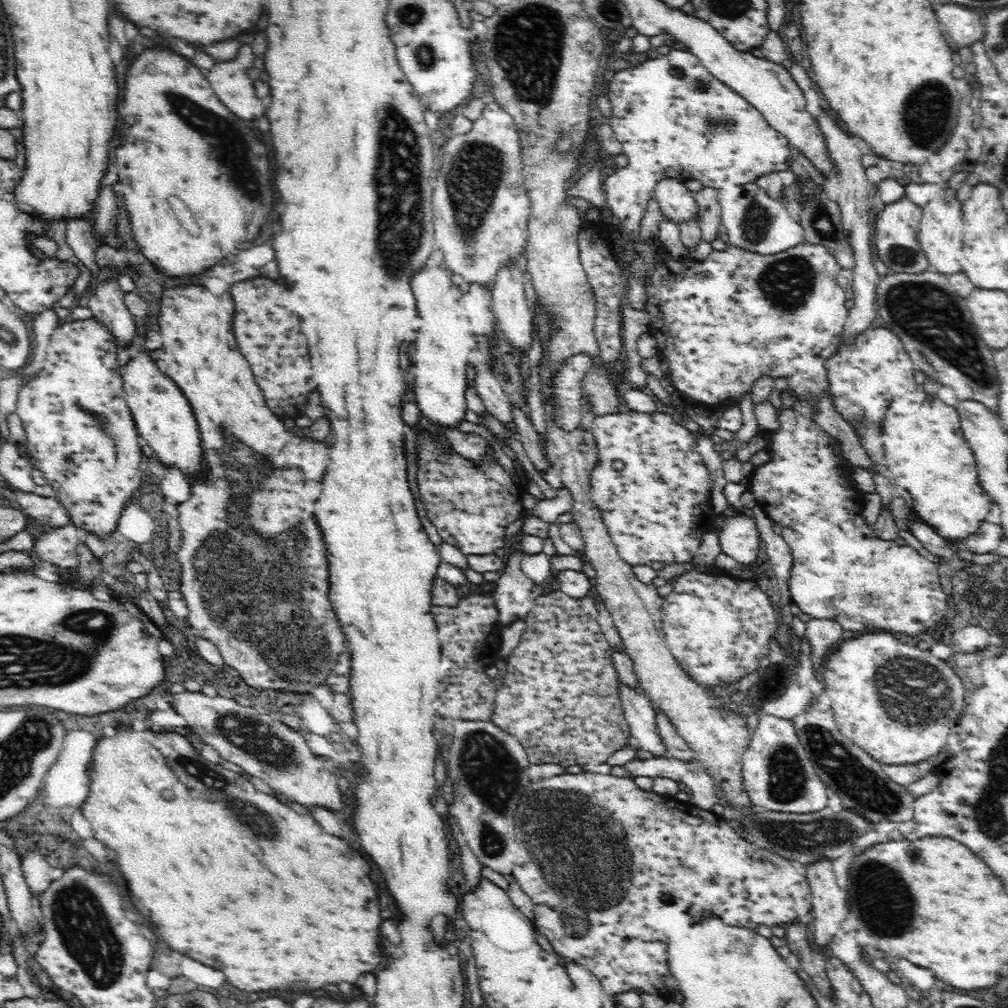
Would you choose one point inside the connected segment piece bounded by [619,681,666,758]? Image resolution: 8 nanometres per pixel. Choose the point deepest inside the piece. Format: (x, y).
(639, 713)

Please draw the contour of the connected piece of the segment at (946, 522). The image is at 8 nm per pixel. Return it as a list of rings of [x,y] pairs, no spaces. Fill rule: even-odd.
[[[921,390],[903,393],[893,397],[888,406],[888,414],[882,420],[882,428],[876,427],[877,432],[882,434],[887,476],[893,483],[896,495],[905,500],[916,516],[946,540],[961,541],[977,533],[980,523],[986,521],[986,515],[990,512],[993,502],[977,480],[973,453],[966,446],[964,435],[961,434],[955,408],[932,393]]]

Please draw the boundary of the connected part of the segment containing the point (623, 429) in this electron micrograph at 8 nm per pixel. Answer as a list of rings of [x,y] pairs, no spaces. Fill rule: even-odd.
[[[637,411],[628,414],[609,413],[598,415],[591,431],[597,442],[598,462],[591,472],[591,499],[601,510],[609,535],[619,555],[632,566],[662,562],[690,562],[698,549],[703,532],[715,530],[713,520],[717,516],[710,504],[710,477],[703,458],[695,449],[697,437],[662,412],[647,414]]]

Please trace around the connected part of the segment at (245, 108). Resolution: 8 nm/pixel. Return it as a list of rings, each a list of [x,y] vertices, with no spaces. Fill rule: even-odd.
[[[248,44],[240,46],[234,60],[217,62],[204,72],[217,99],[240,120],[254,116],[252,100],[256,98],[252,80],[246,76],[246,68],[252,66],[252,48]]]

